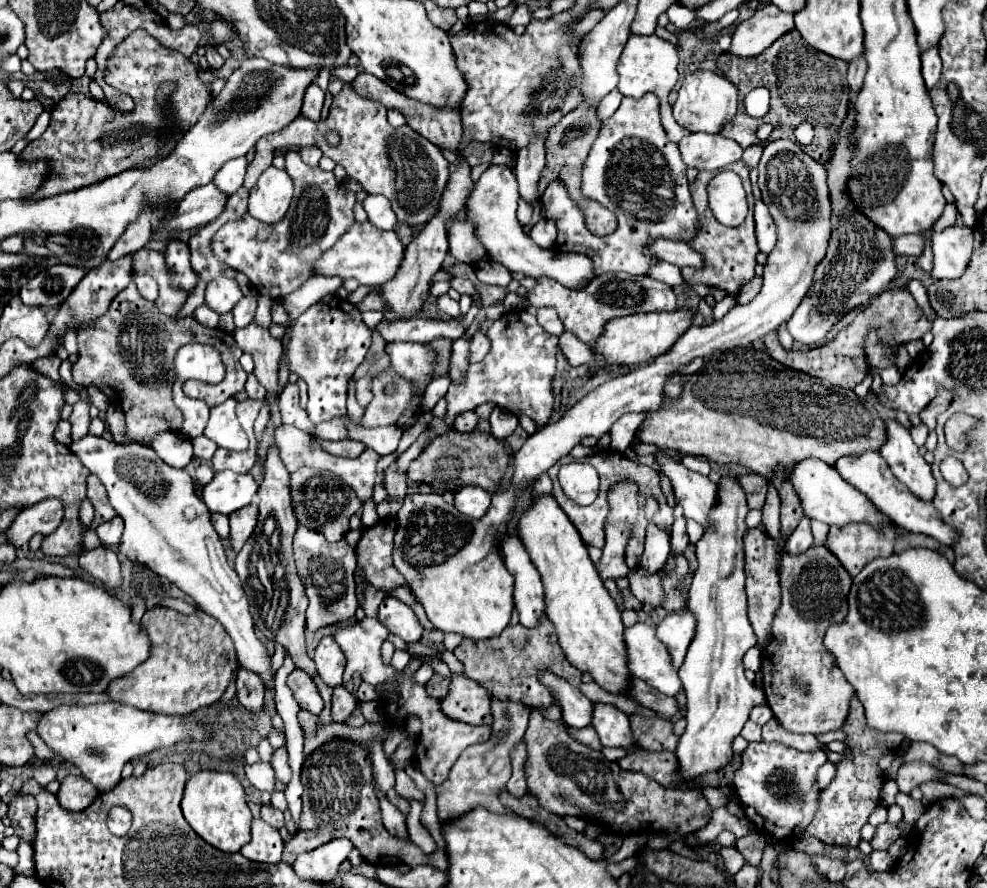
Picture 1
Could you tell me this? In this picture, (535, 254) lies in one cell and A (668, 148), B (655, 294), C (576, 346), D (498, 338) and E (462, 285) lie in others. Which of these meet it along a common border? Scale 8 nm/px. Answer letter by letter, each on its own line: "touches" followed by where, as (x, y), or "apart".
A: touches (581, 253)
B: touches (565, 285)
C: apart
D: apart
E: apart

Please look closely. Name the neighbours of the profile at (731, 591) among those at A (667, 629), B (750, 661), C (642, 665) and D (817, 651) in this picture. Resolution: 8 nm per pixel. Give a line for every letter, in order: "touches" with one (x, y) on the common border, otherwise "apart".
A: touches (692, 639)
B: touches (744, 654)
C: touches (679, 679)
D: touches (765, 696)

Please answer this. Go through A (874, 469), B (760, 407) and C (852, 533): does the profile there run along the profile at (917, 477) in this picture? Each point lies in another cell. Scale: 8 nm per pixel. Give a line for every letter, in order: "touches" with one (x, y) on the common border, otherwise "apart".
A: touches (899, 479)
B: touches (885, 435)
C: apart

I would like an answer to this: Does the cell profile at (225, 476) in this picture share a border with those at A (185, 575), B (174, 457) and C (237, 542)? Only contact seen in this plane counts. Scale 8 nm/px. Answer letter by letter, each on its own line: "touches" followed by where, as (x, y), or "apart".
A: touches (203, 500)
B: apart
C: touches (241, 508)

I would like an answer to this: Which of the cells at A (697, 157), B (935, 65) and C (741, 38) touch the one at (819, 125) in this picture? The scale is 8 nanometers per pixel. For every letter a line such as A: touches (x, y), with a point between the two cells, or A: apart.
A: touches (731, 139)
B: apart
C: touches (763, 50)

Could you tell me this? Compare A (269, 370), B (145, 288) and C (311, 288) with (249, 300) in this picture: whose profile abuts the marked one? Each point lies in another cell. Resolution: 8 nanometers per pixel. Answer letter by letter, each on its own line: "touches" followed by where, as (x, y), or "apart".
A: touches (245, 326)
B: apart
C: apart

